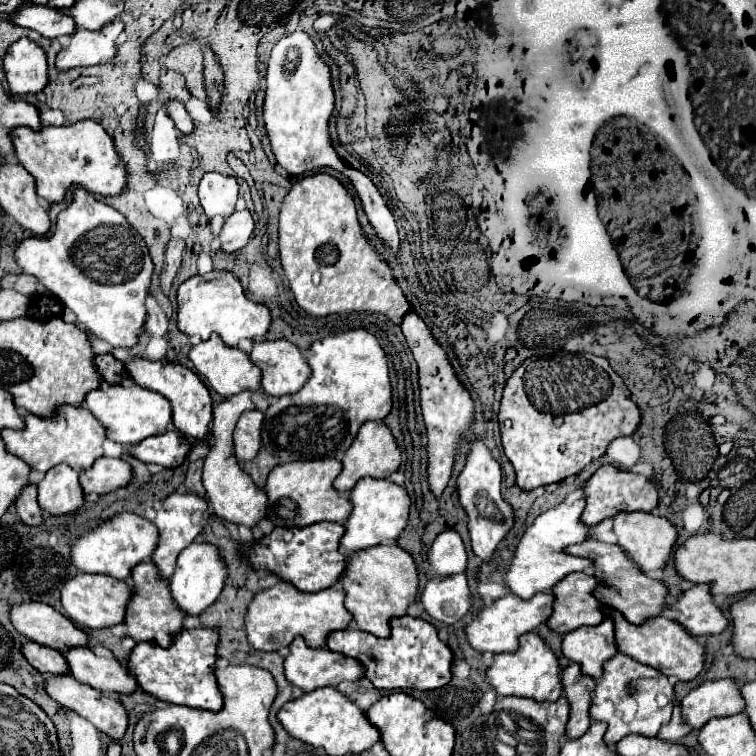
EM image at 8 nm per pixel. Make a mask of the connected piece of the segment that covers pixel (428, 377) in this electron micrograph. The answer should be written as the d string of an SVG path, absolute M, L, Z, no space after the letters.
M415 311L405 313L401 329L403 329L407 345L413 351L413 357L419 365L421 409L423 409L423 419L425 419L427 435L429 435L429 443L427 443L429 485L431 485L431 491L439 497L451 479L459 441L467 431L471 431L471 427L475 423L475 403L473 403L471 393L465 389L461 379L457 377L455 367L447 359L447 349L433 337L429 325Z

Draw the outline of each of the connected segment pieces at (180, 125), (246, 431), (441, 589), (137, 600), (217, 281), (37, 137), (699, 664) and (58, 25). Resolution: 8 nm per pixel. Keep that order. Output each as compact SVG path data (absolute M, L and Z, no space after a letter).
M167 101L167 111L169 111L171 119L175 121L175 125L177 125L177 129L181 133L185 133L185 135L193 133L193 121L191 121L189 113L185 111L183 103L179 103L179 101Z
M245 411L235 427L233 441L235 441L235 455L237 459L253 459L261 447L261 425L263 413L261 411Z
M457 573L428 580L419 601L425 605L425 611L433 619L447 625L457 623L473 607L473 595L467 583L467 575Z
M145 561L133 567L131 579L133 579L135 595L129 601L129 611L125 617L125 625L129 627L129 637L133 637L135 641L157 641L161 647L169 647L173 635L179 635L179 631L183 631L183 621L189 617L183 609L175 605L169 579L161 577L153 561Z
M211 271L207 275L195 275L179 285L177 325L185 335L209 339L213 333L217 333L229 347L237 347L241 339L263 337L269 331L271 311L265 303L255 303L247 297L237 275L231 271Z
M85 119L63 127L43 127L41 131L17 127L11 131L11 139L19 163L37 181L37 195L49 203L63 201L65 195L77 187L101 197L117 197L125 193L127 169L111 135L107 135L97 121Z
M607 609L605 615L611 617L617 625L617 647L621 653L625 653L649 667L655 667L663 675L675 677L679 681L693 681L703 671L705 645L701 645L697 641L697 637L693 637L681 623L667 619L667 617L657 617L657 619L653 619L653 623L633 625L623 615L619 615L619 611Z
M33 3L21 7L21 11L9 15L9 19L21 27L35 29L37 33L49 39L61 35L73 35L77 31L77 23L69 13L61 13L59 9L51 9L43 5L33 7Z

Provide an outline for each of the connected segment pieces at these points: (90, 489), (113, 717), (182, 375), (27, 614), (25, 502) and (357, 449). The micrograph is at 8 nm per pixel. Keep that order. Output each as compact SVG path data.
M97 459L93 467L85 473L81 473L79 481L85 493L95 495L107 495L111 491L117 491L121 487L127 487L133 479L133 469L123 459Z
M61 675L61 677L47 677L47 683L45 683L45 689L49 691L51 699L59 701L63 707L75 711L77 715L81 715L83 719L91 721L101 733L105 733L107 737L111 737L113 741L121 741L125 731L127 731L127 725L129 725L129 717L127 717L127 711L123 707L123 703L113 697L113 695L107 695L107 693L101 693L89 685L83 685L79 683L77 679L73 679L71 675Z
M135 359L125 363L129 375L145 389L157 391L163 397L171 399L173 407L173 425L185 433L187 437L199 439L199 441L209 441L211 439L211 423L213 423L213 409L211 409L211 395L209 389L203 385L203 381L189 371L183 365L177 363L167 363L161 365L159 361L147 361L147 359Z
M23 603L11 609L11 621L19 633L29 641L57 651L69 651L73 647L89 647L91 637L75 627L71 619L57 613L45 603Z
M31 483L29 487L25 487L25 491L21 493L21 499L17 499L15 503L17 507L17 515L19 519L29 525L29 527L41 527L45 521L43 521L43 511L39 507L39 501L37 501L37 485Z
M369 421L361 425L361 431L349 451L345 453L343 459L343 471L335 479L333 487L341 493L349 493L359 479L363 477L391 477L401 465L401 449L397 445L397 439L393 437L391 429L383 421Z

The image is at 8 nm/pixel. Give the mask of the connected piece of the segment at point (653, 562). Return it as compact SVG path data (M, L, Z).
M633 511L633 513L619 513L615 517L615 525L613 531L617 533L619 541L617 545L621 545L625 549L625 553L631 555L631 559L645 571L659 571L667 565L669 557L673 555L673 549L677 545L677 527L663 515L657 513L641 513L641 511Z

